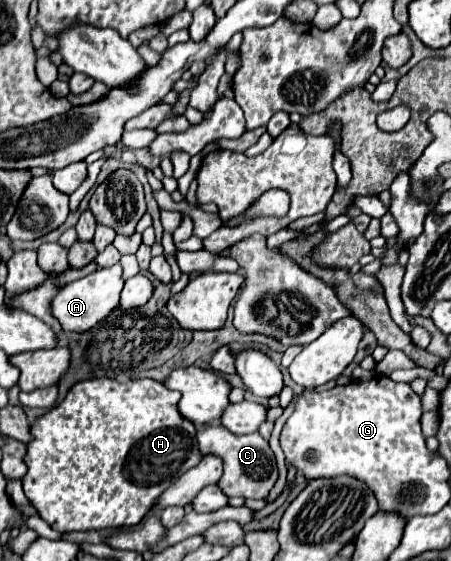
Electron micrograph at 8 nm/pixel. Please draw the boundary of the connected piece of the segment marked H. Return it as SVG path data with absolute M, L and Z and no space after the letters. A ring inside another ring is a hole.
M90 379L90 381L82 381L76 383L70 393L66 395L66 399L62 403L58 403L54 409L50 409L46 415L42 415L34 425L32 425L32 441L28 443L28 455L26 455L26 465L28 465L28 473L22 477L24 483L24 493L30 499L30 503L36 507L38 515L56 531L64 533L64 531L90 531L90 529L110 529L110 527L130 527L142 521L142 517L156 505L158 497L182 475L186 473L190 467L198 465L202 455L198 451L198 441L196 441L196 425L182 417L182 413L178 411L178 401L180 401L180 393L168 389L164 383L154 381L154 379L134 379L134 381L126 381L126 383L118 383L116 379Z

